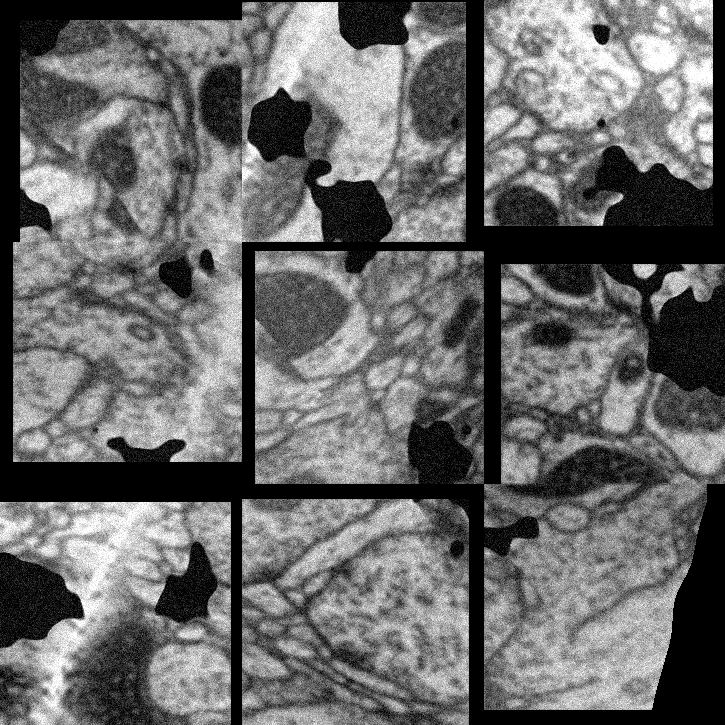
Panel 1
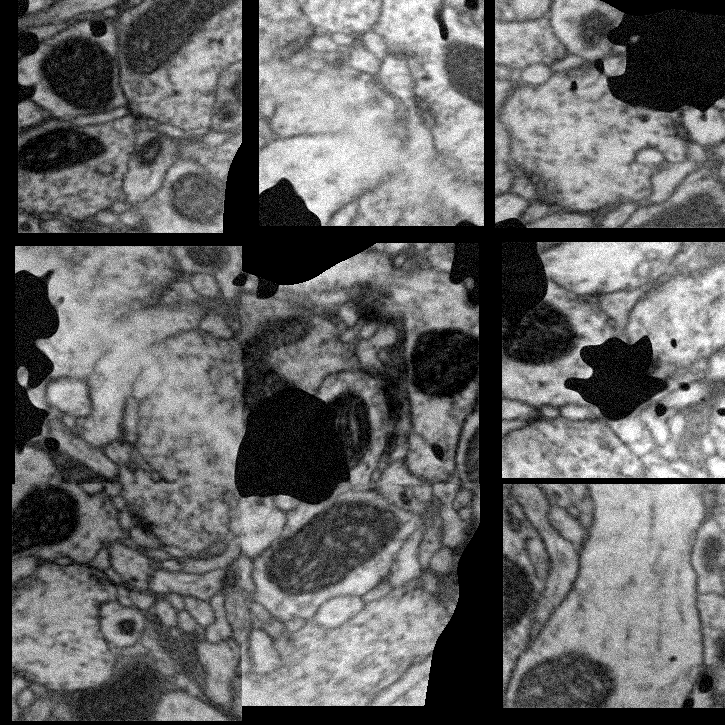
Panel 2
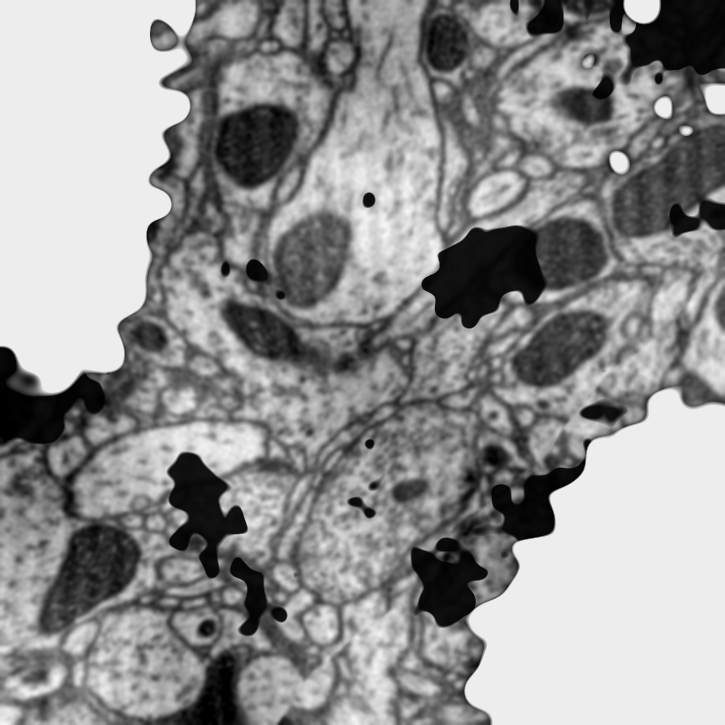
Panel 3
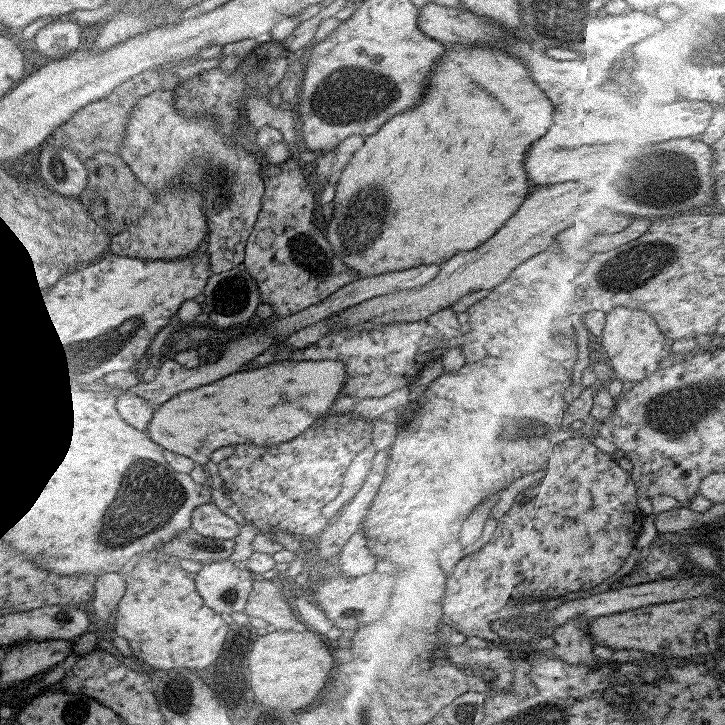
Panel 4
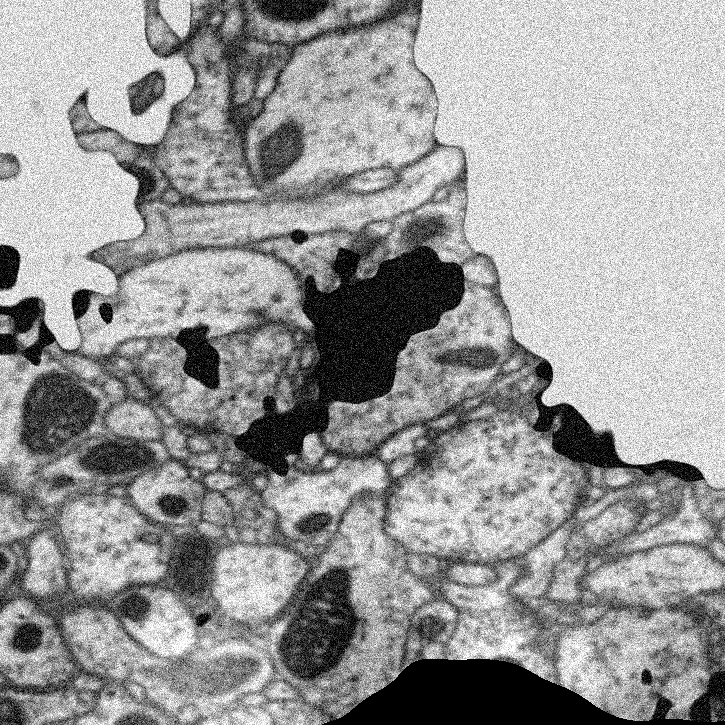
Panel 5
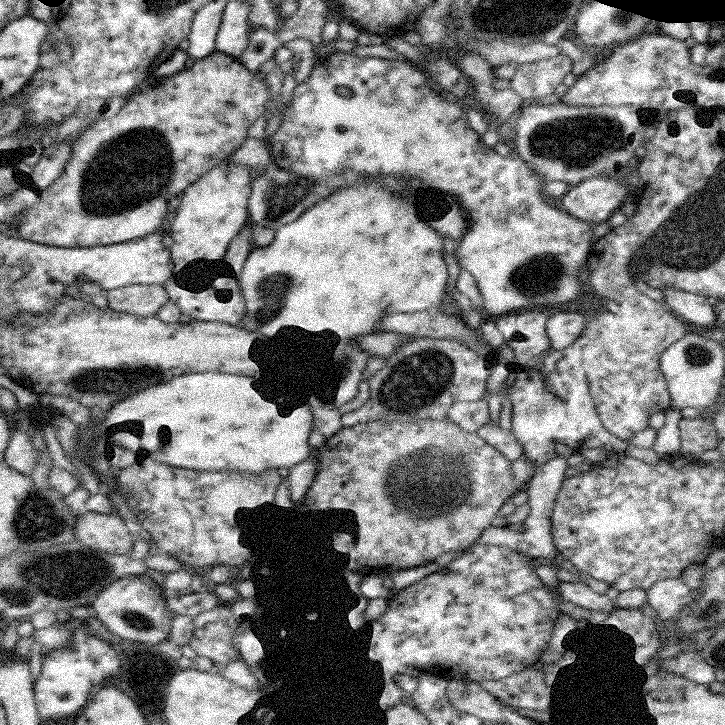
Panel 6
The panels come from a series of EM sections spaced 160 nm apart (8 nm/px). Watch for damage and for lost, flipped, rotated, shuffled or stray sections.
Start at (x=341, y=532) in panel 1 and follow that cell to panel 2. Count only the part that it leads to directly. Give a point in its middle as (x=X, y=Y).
(x=106, y=390)

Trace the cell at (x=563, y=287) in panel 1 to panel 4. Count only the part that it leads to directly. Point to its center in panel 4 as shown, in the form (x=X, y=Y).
(x=664, y=180)

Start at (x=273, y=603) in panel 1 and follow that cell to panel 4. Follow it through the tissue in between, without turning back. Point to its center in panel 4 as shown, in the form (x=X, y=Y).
(x=357, y=600)

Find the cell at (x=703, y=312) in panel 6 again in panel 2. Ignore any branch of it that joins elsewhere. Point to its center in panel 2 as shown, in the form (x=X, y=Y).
(x=153, y=154)

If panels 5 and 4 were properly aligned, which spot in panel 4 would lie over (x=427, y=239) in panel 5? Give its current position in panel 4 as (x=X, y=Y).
(x=489, y=327)

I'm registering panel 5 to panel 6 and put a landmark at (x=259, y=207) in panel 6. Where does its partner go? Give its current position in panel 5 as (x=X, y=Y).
(x=246, y=78)

